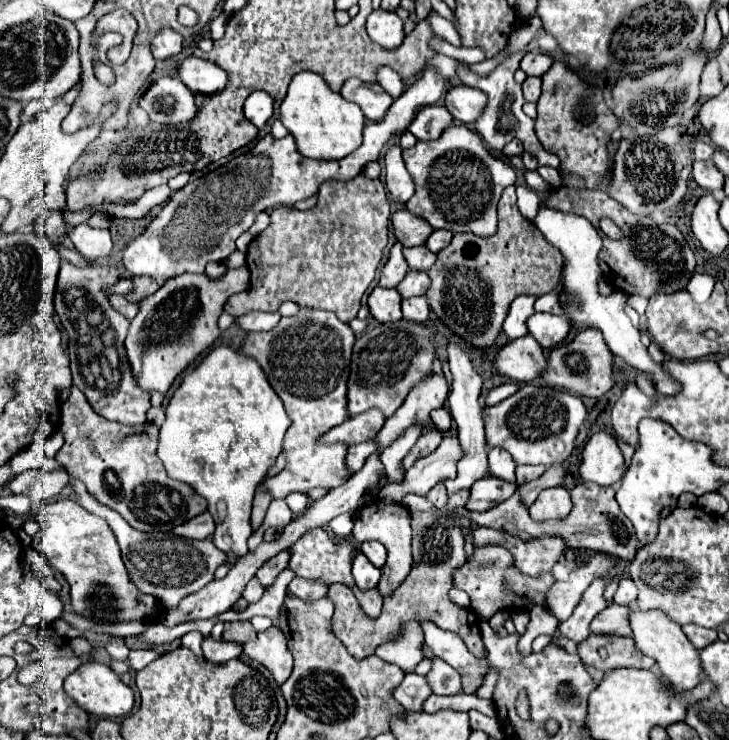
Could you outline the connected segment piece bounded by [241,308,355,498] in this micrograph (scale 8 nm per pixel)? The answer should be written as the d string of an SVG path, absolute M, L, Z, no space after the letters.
M301 308L301 312L297 316L291 318L281 318L281 322L269 330L269 332L249 332L245 346L241 348L241 352L245 352L247 356L255 358L263 372L267 374L269 384L275 388L275 392L279 394L279 398L285 404L287 416L291 418L291 426L285 432L285 452L287 452L287 468L265 480L261 484L261 488L265 488L273 498L285 498L291 492L307 492L309 488L335 488L341 486L343 482L349 480L349 472L345 468L345 454L347 454L347 446L343 444L319 444L319 436L323 432L327 432L329 428L333 428L335 424L341 424L343 420L347 420L347 368L351 364L351 348L355 342L355 334L353 330L341 322L339 318L333 316L333 312L319 312L313 308Z

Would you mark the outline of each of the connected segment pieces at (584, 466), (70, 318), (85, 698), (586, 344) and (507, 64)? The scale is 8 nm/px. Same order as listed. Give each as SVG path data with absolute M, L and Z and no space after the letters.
M597 432L589 438L583 448L583 460L579 466L579 476L585 482L595 482L599 486L611 486L621 480L625 464L615 436L607 432Z
M69 262L61 264L59 284L55 288L55 312L69 334L69 358L73 384L83 390L93 410L111 410L111 414L127 416L127 426L145 424L149 410L149 394L139 390L131 380L131 366L123 352L123 340L127 336L129 320L119 316L107 304L105 286L119 280L119 270L111 264L91 264L89 268L77 268Z
M87 662L81 664L73 674L65 678L65 692L75 700L79 708L83 708L89 714L101 716L101 718L123 718L131 712L135 698L133 690L121 682L121 678L107 666L99 662Z
M587 328L587 330L581 330L571 342L555 346L551 350L547 358L547 368L541 372L539 378L549 386L555 386L561 390L581 394L587 398L599 398L613 388L615 384L613 370L615 370L613 352L607 348L603 334L597 328Z
M523 52L517 54L517 56L507 58L507 60L505 60L499 68L495 68L489 76L477 76L477 74L473 74L473 72L467 70L467 64L461 62L461 66L459 66L459 78L461 78L461 82L467 84L467 86L473 86L473 88L479 88L479 90L483 90L483 92L489 96L489 102L487 102L485 112L483 112L481 118L475 122L475 130L483 136L483 140L485 140L487 146L489 146L489 150L495 152L495 154L499 154L507 142L511 142L513 138L519 138L521 142L525 142L525 152L533 154L533 156L537 158L539 166L547 164L547 166L559 168L559 158L557 158L555 154L549 154L549 152L539 144L539 140L537 140L537 136L535 136L535 132L533 132L533 120L531 120L529 116L525 116L525 112L521 110L521 106L525 104L525 98L523 98L523 94L521 94L521 86L513 80L513 74L515 74L515 70L519 68L521 56L523 56Z

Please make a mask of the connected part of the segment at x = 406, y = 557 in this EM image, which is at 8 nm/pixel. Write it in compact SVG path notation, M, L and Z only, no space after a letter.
M375 500L375 504L369 504L361 510L357 510L355 526L353 526L353 538L357 542L377 540L387 548L387 562L381 568L381 580L379 580L379 594L383 598L389 598L401 582L407 578L411 570L411 514L403 504L383 504L381 500Z

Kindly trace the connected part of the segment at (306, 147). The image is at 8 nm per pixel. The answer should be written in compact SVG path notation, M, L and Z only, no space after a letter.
M297 72L279 110L283 126L293 134L299 152L303 152L307 158L339 160L361 144L361 132L365 126L361 108L353 102L343 100L343 96L331 90L323 76L317 72Z

